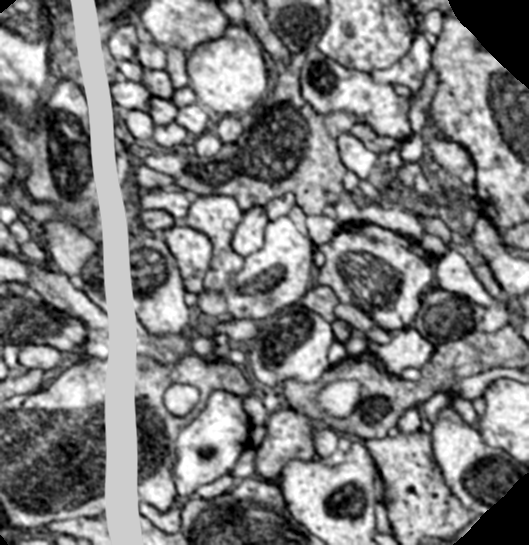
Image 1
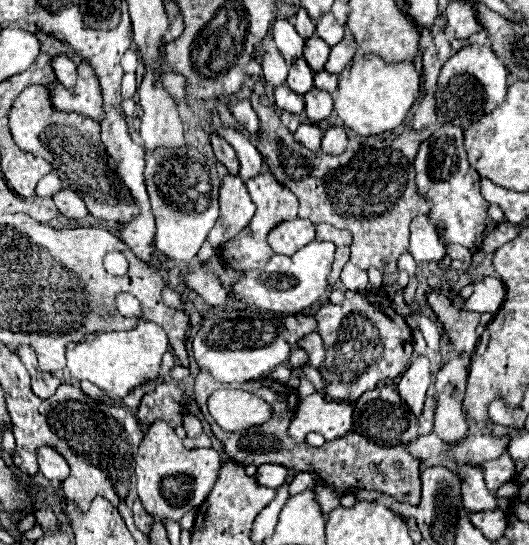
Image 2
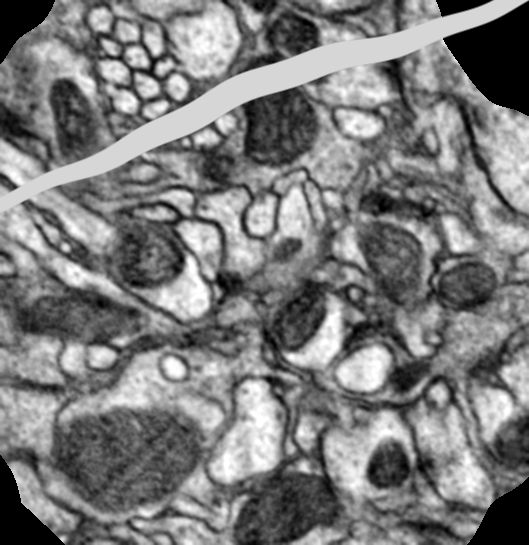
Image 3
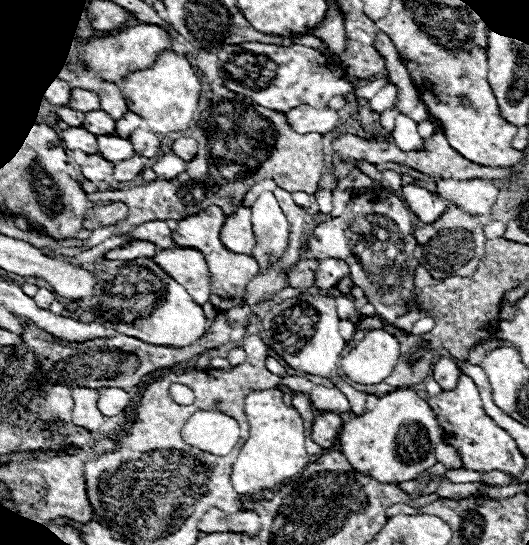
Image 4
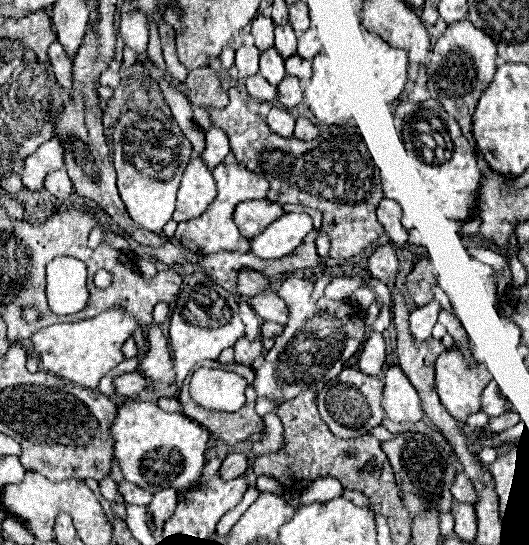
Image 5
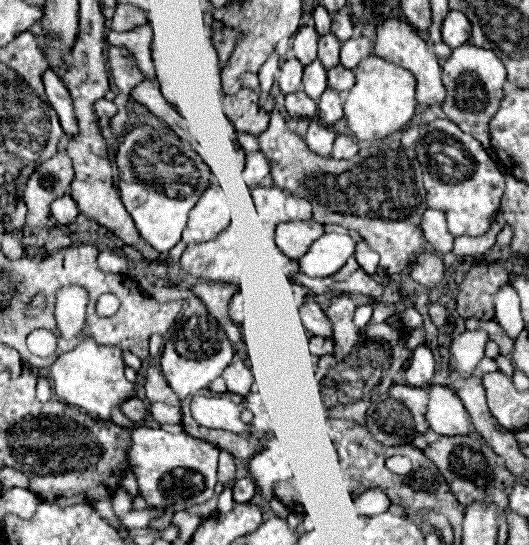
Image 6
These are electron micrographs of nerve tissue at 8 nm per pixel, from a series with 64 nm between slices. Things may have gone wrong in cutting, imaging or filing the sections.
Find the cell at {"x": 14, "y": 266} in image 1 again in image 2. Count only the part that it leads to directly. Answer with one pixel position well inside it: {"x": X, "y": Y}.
{"x": 84, "y": 98}

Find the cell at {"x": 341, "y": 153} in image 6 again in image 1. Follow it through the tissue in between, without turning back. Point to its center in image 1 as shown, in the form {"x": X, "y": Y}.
{"x": 231, "y": 128}

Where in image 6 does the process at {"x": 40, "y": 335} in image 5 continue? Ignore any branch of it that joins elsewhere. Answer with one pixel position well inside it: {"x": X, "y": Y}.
{"x": 93, "y": 378}

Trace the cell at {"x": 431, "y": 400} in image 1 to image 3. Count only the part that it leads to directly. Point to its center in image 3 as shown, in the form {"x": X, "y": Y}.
{"x": 461, "y": 395}

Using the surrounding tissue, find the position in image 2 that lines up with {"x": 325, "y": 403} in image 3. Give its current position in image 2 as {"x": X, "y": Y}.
{"x": 184, "y": 401}

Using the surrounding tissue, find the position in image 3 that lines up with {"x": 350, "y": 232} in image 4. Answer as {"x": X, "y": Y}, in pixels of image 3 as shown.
{"x": 372, "y": 242}

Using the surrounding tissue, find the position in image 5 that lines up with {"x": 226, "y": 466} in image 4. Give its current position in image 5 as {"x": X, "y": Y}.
{"x": 42, "y": 318}

